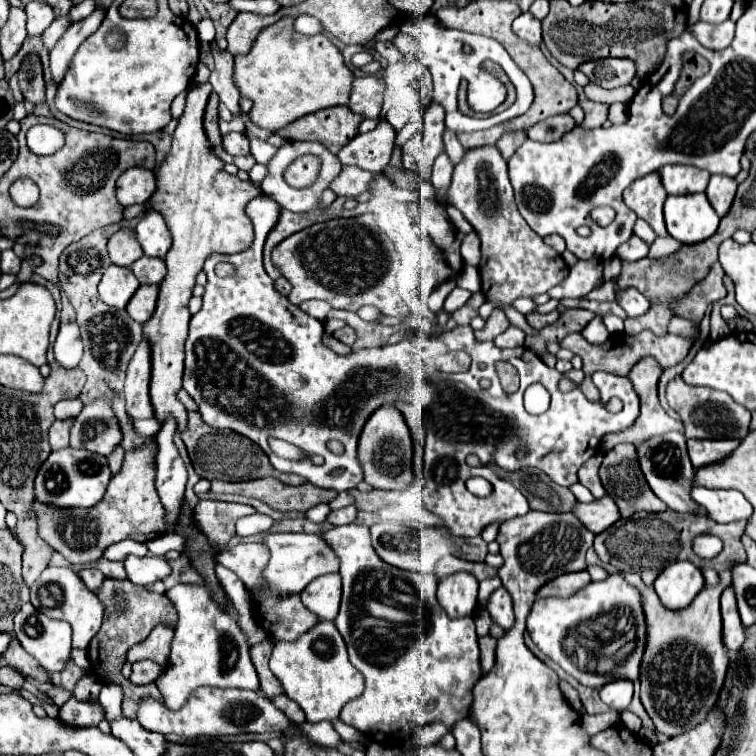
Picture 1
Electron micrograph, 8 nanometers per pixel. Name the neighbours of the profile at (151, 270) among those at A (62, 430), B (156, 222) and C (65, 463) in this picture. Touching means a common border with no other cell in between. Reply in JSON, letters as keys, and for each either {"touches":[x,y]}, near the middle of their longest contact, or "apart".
{"A":"apart","B":{"touches":[153,256]},"C":"apart"}

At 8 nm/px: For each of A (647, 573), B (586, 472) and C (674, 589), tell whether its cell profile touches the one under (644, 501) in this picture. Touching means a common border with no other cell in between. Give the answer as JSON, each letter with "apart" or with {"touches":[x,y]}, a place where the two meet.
{"A":{"touches":[645,511]},"B":{"touches":[599,474]},"C":"apart"}

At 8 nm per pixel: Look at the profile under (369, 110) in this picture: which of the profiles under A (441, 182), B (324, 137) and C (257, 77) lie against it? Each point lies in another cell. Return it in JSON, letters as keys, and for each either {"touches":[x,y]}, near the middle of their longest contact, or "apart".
{"A":"apart","B":{"touches":[356,112]},"C":{"touches":[350,91]}}

